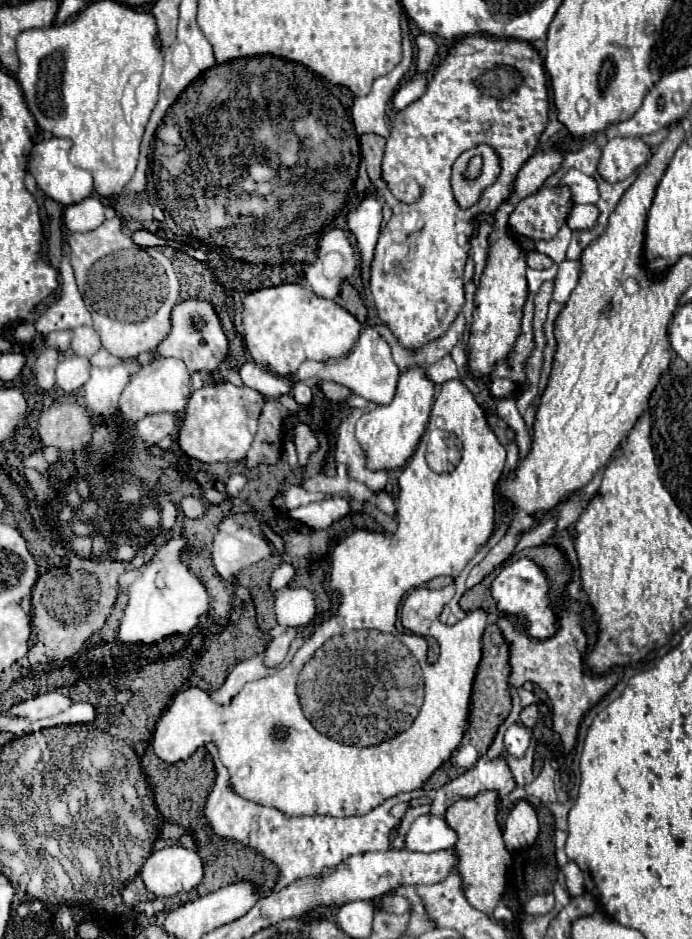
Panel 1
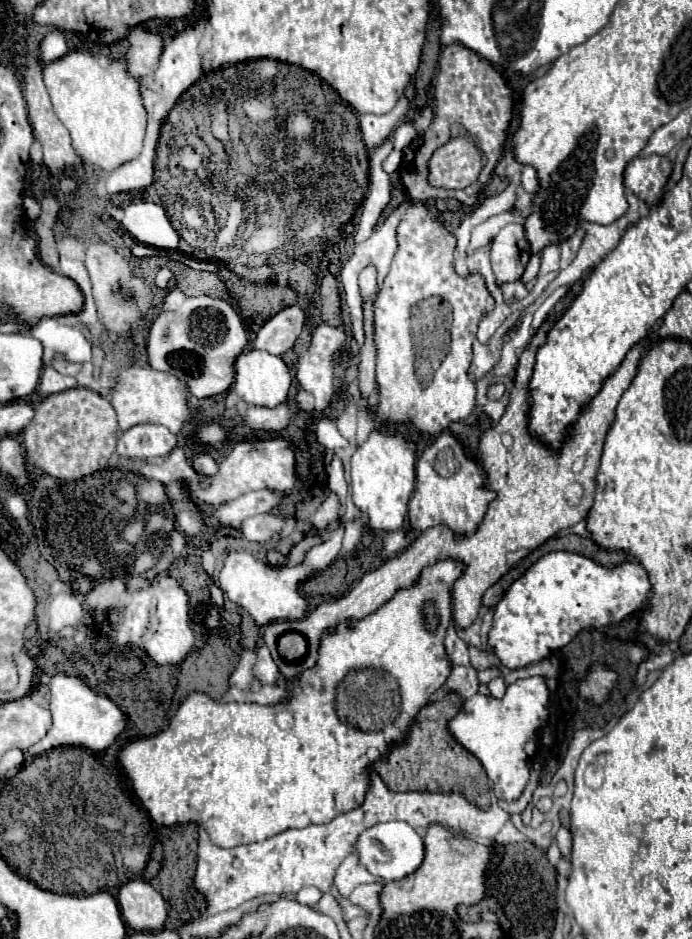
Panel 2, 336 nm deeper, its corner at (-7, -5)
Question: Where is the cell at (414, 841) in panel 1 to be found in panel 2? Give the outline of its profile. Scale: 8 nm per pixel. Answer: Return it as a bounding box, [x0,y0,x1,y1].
[354,822,424,882]

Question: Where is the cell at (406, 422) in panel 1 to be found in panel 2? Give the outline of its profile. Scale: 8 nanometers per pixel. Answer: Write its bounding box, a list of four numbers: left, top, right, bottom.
[350,428,414,530]

